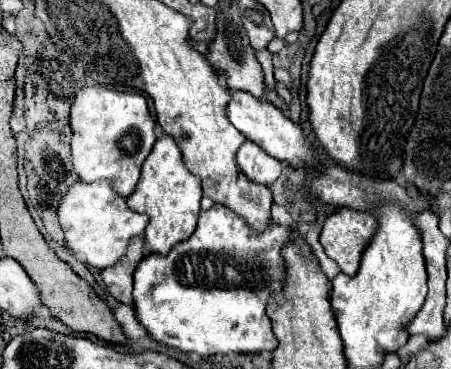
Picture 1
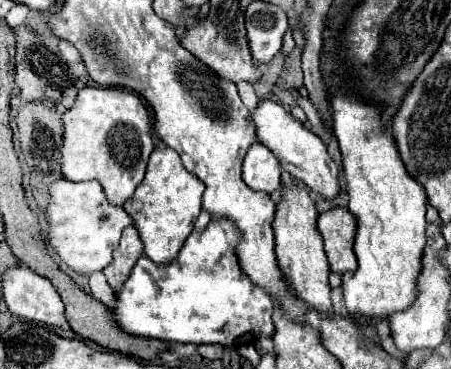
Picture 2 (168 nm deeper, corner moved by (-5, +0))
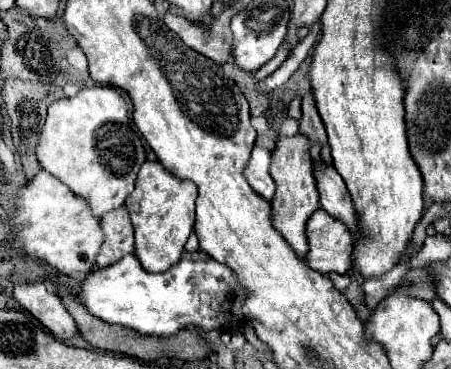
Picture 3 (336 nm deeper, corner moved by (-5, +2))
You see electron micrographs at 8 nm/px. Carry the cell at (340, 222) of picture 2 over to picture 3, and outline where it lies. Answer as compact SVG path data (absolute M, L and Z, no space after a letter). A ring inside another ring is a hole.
M317 209L309 221L307 221L307 237L309 237L309 253L307 253L307 265L323 275L335 271L335 273L347 273L349 271L349 257L353 251L353 235L339 219L331 217L327 211Z

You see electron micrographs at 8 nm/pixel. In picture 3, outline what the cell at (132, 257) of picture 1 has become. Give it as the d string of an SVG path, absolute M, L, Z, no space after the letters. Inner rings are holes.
M119 207L103 215L103 233L105 241L101 253L97 255L97 267L109 267L135 251L133 225L125 207Z

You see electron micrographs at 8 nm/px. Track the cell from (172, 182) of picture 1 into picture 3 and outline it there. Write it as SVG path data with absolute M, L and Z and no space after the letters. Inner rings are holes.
M145 161L139 169L135 191L125 205L135 227L135 255L143 269L163 273L181 259L183 247L195 223L195 183L175 179L159 161Z

